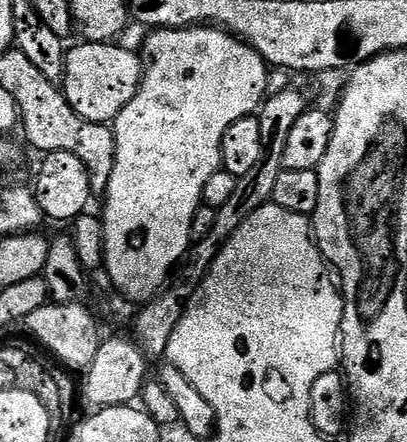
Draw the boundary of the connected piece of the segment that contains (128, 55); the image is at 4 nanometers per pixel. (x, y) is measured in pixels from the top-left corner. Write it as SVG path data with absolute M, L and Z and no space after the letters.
M79 42L79 47L71 46L66 53L66 72L61 88L66 100L80 117L93 123L113 124L114 118L136 97L142 83L142 57L137 50L117 47L117 42Z

